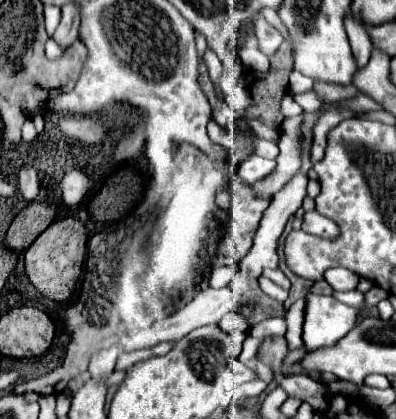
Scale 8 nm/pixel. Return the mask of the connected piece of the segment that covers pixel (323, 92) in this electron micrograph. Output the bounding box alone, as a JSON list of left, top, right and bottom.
[315,82,357,104]

